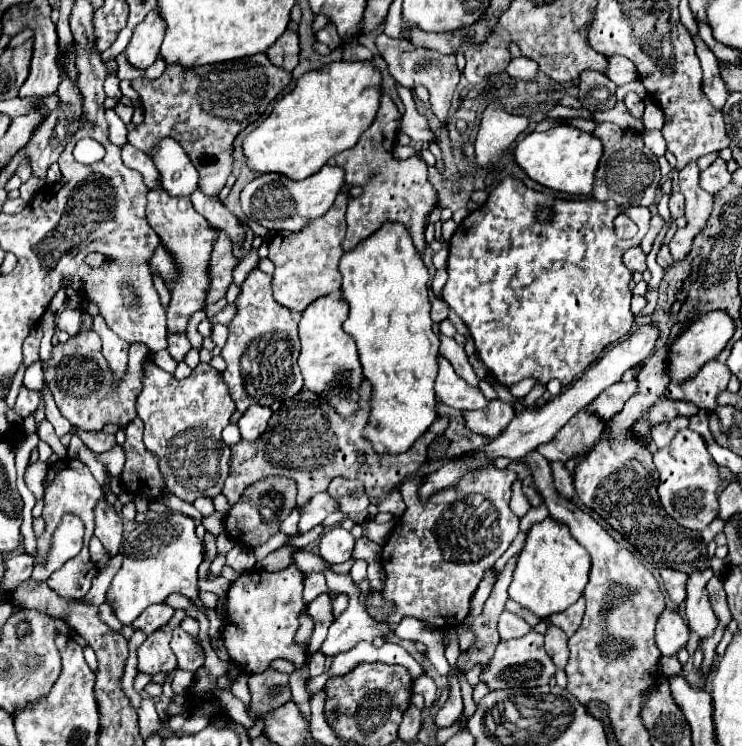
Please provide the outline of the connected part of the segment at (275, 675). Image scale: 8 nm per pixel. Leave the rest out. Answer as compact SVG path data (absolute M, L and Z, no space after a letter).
M269 668L263 674L251 674L247 684L251 692L251 710L257 718L291 700L289 676L273 668Z

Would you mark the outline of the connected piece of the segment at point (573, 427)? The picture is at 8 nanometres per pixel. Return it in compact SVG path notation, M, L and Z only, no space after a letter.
M583 410L567 426L563 426L551 442L541 444L539 452L549 462L567 462L577 454L587 452L587 448L591 448L601 438L601 432L603 420Z

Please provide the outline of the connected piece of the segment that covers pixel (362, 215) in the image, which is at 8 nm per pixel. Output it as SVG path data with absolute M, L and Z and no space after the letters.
M383 94L373 124L359 138L355 148L341 152L339 156L333 158L333 164L345 171L346 183L363 186L363 194L359 198L349 198L349 204L347 204L347 236L341 242L343 252L353 250L361 240L369 238L385 222L403 224L411 234L417 252L419 254L425 252L425 246L427 246L425 216L429 216L429 212L435 208L437 192L427 178L427 164L419 156L413 156L407 160L395 160L391 156L399 120L401 120L401 114L397 106L387 94Z

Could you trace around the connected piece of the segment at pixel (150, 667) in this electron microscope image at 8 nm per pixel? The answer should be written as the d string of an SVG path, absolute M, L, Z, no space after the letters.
M171 628L157 630L139 646L139 670L153 676L157 672L173 672L177 668L175 656L169 648Z

